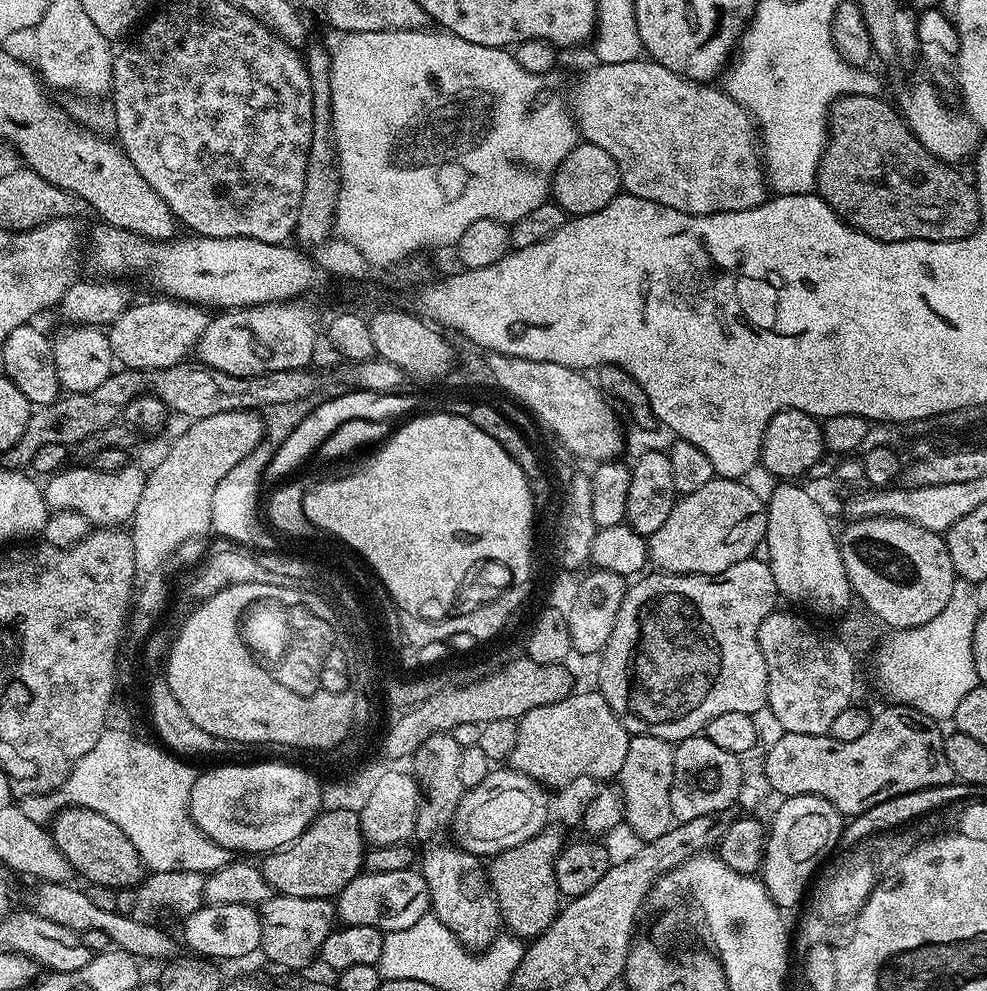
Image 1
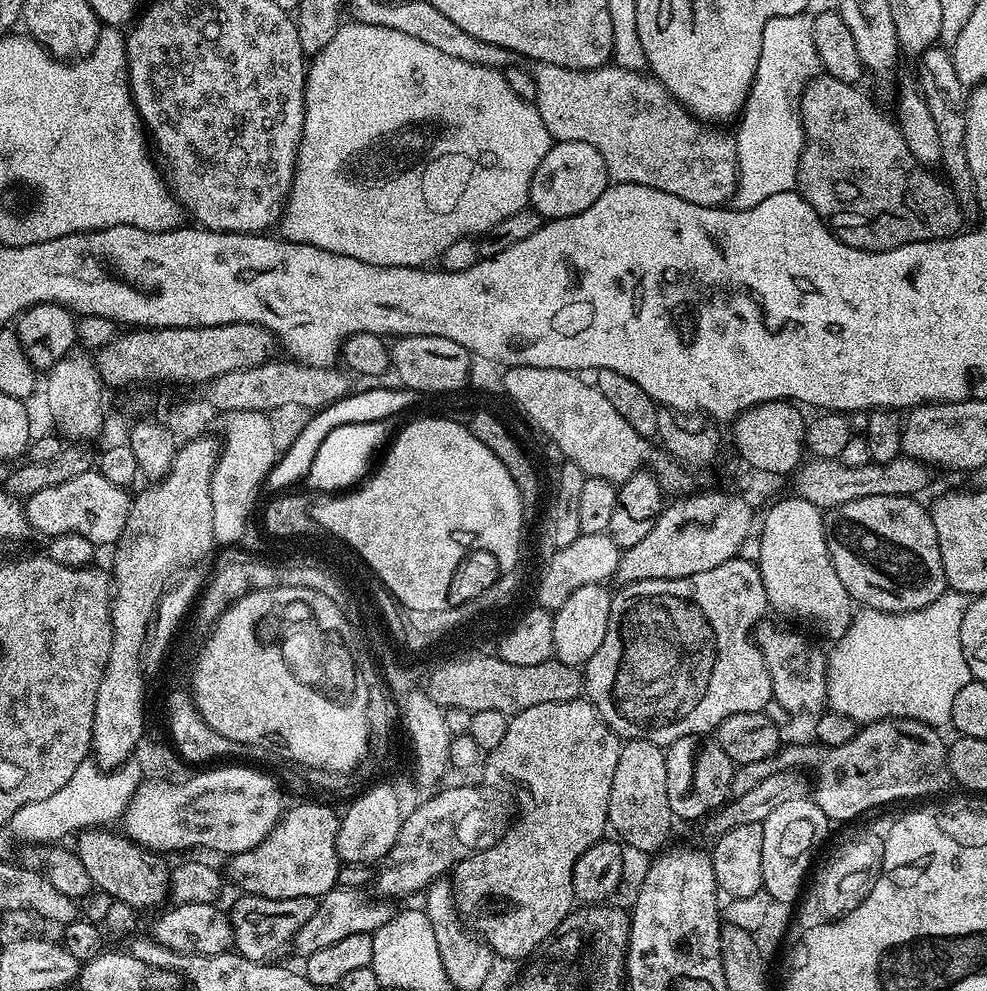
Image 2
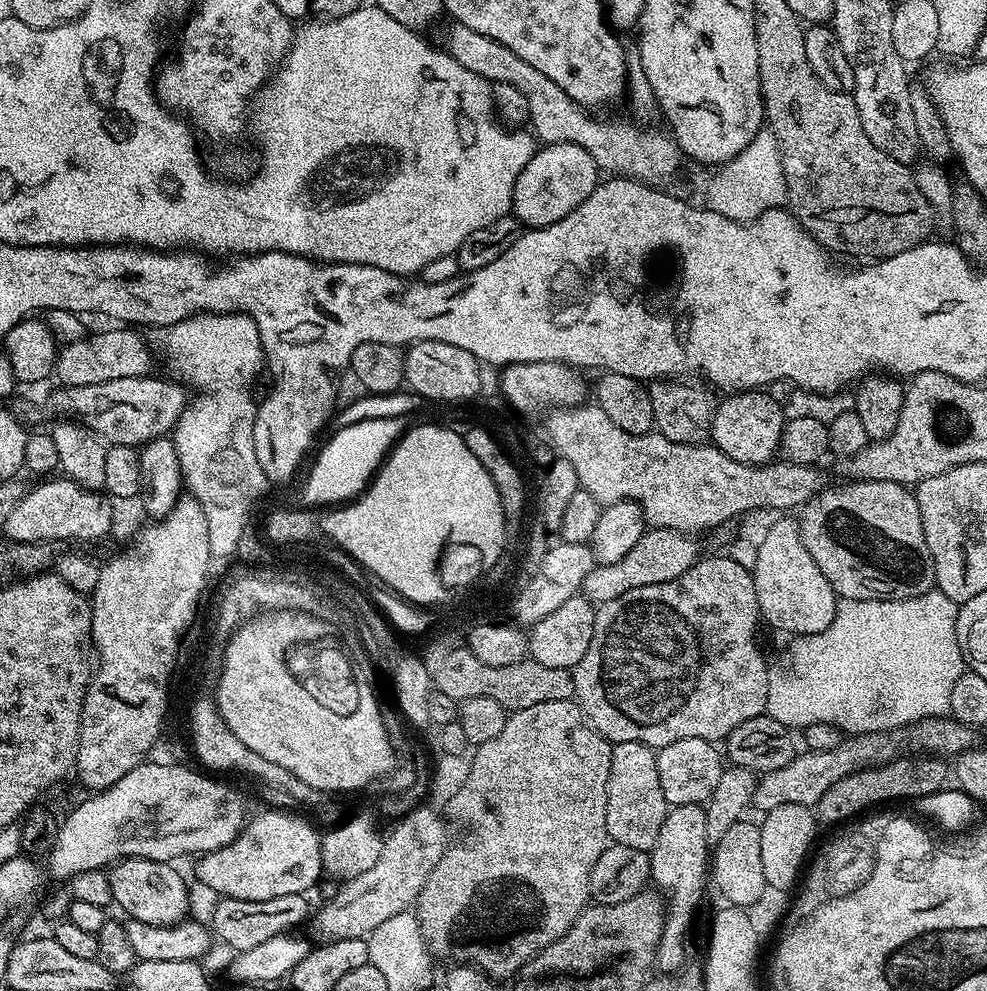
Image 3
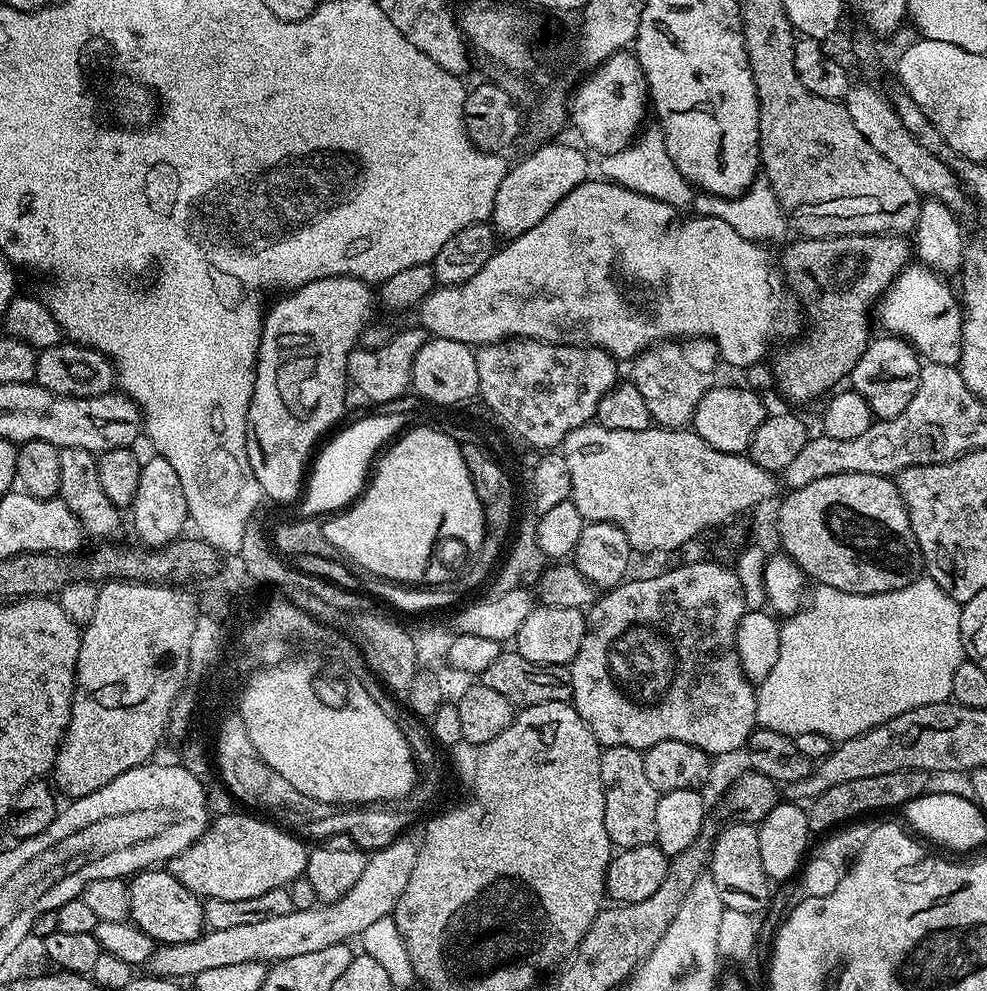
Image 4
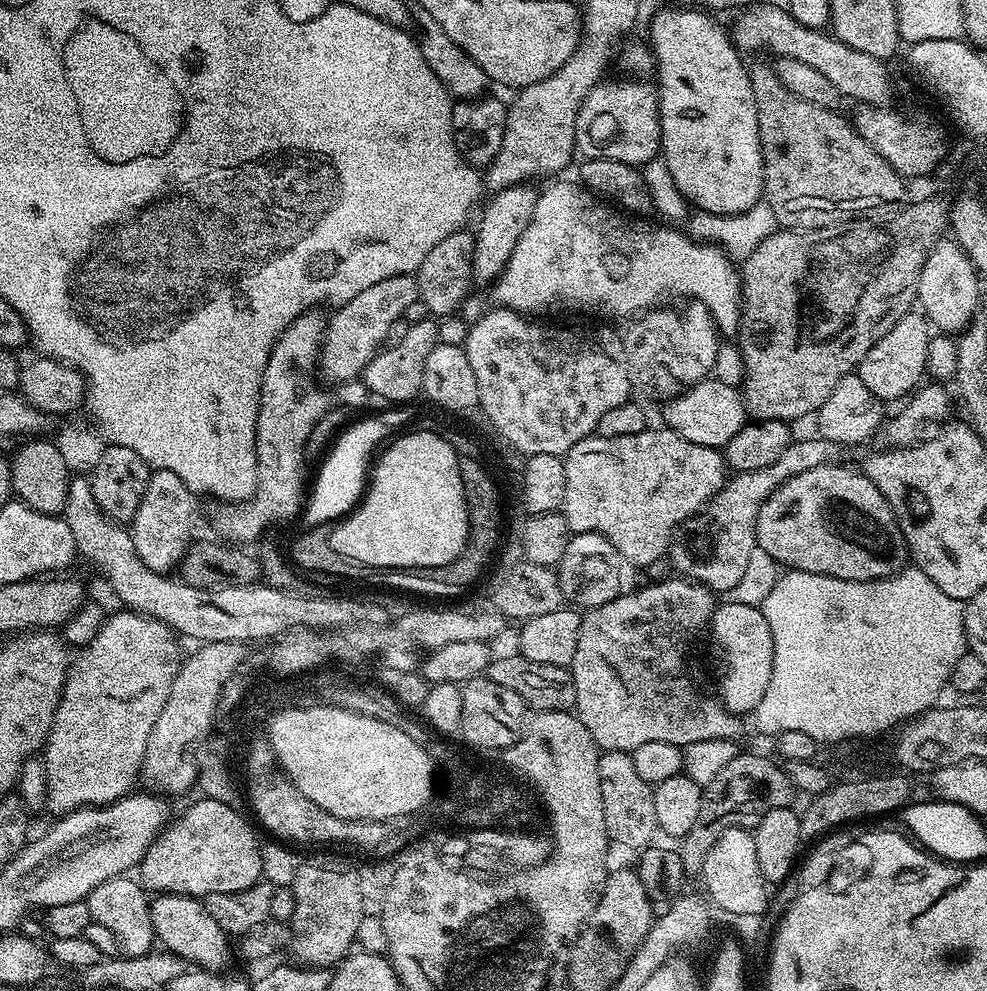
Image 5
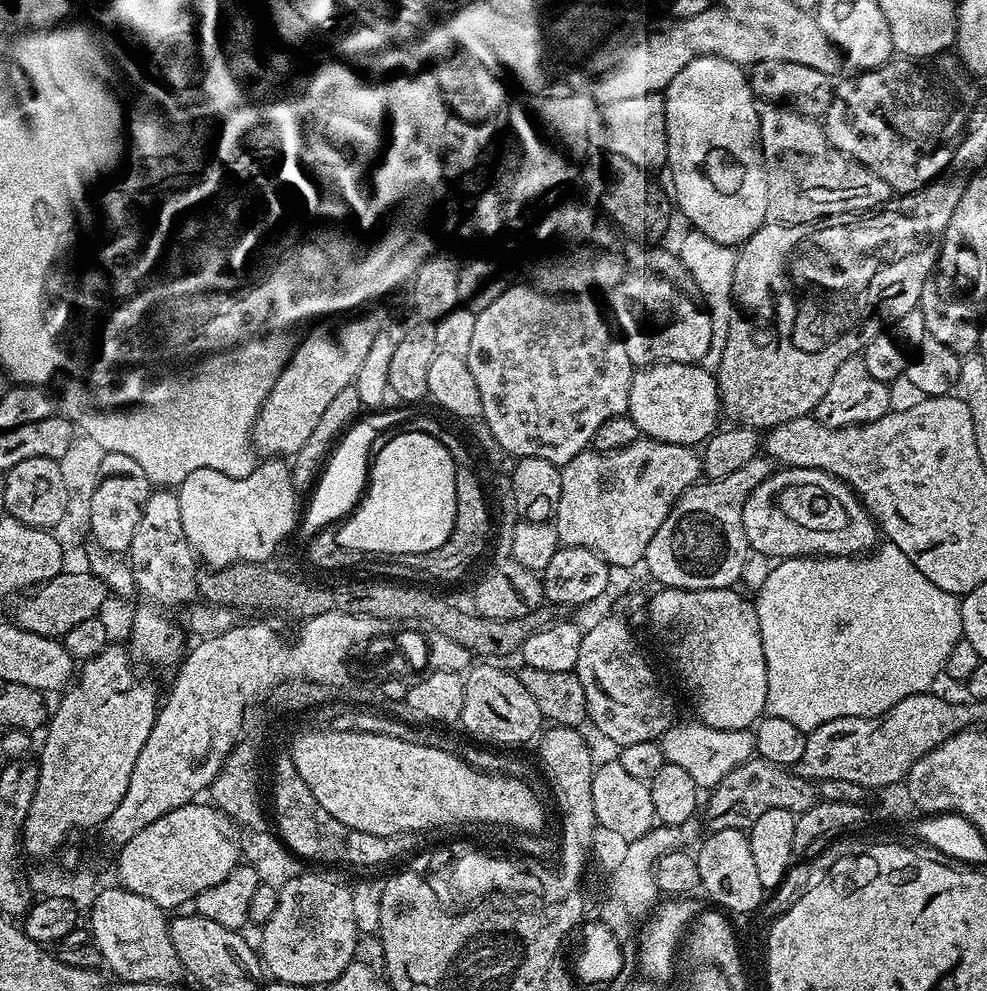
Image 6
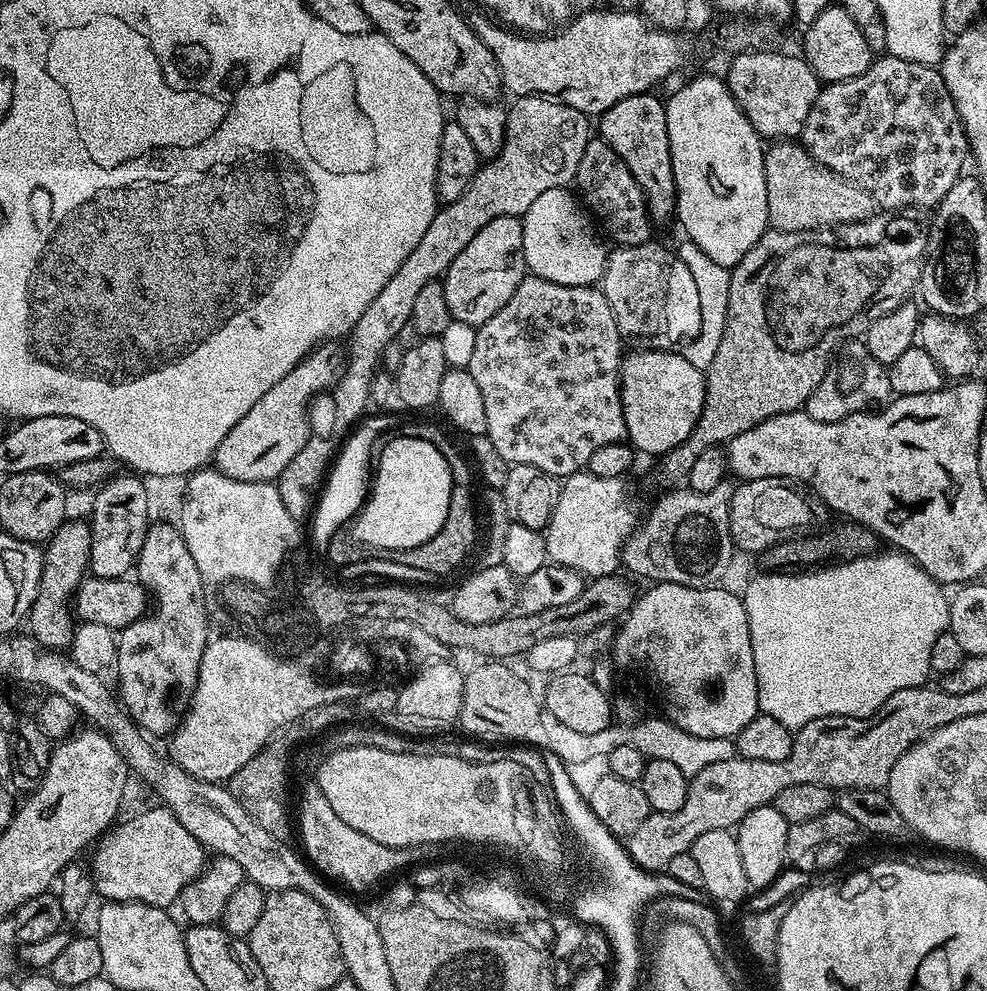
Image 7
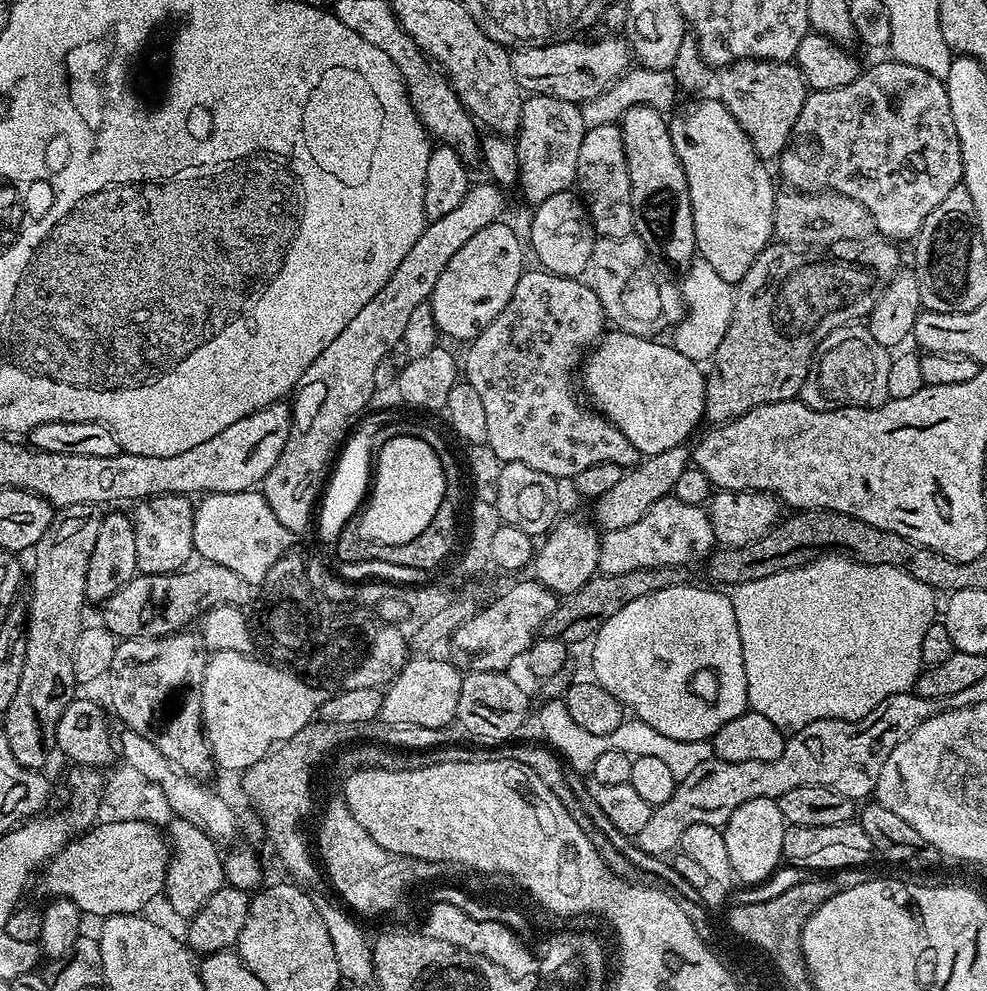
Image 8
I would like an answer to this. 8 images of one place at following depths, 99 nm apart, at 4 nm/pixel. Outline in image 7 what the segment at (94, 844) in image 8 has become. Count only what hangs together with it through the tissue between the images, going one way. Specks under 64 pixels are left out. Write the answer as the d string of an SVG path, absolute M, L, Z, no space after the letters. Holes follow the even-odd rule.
M157 807L148 808L145 812L130 817L129 820L121 819L119 823L109 828L95 845L96 853L93 854L92 860L90 859L90 871L95 891L99 895L101 892L105 901L121 904L137 900L140 904L167 909L179 901L186 885L194 882L194 878L198 878L204 871L206 867L205 847L200 844L198 838L194 838L194 835L178 822L178 818L168 807Z

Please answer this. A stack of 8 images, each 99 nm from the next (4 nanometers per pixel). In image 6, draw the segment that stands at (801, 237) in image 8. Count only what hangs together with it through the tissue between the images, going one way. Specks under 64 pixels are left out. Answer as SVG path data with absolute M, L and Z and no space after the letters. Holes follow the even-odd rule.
M760 108L760 145L768 187L768 215L775 223L813 224L828 216L867 214L883 209L893 199L891 186L882 182L874 170L830 146L819 119L804 116L794 108Z

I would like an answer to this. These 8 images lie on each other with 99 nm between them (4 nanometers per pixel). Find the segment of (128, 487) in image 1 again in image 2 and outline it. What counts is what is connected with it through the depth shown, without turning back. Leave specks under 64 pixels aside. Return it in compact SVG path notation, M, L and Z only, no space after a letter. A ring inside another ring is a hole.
M99 470L86 474L78 474L78 478L70 478L70 482L58 482L58 486L50 486L50 490L38 490L23 505L28 518L28 527L32 532L41 532L44 538L58 534L82 534L82 538L90 538L97 546L115 545L122 530L126 530L126 518L130 514L132 500L123 488L114 486L114 482L102 478Z

